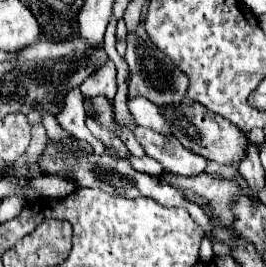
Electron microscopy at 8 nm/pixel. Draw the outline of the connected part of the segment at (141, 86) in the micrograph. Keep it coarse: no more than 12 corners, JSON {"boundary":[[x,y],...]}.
{"boundary":[[127,33],[127,97],[159,107],[187,101],[189,77],[149,39]]}

